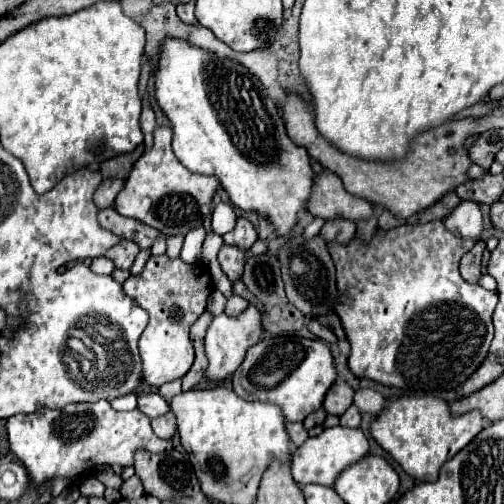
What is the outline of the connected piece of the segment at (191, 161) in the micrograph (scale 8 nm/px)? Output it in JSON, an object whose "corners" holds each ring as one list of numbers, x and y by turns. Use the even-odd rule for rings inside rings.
{"corners":[[167,39,155,73,155,91,159,107,173,125,173,151,177,159,193,173,217,177,235,207,257,211,271,221,279,237,287,235,297,225,299,211,307,207,311,197,313,169,307,151,289,139,283,117,263,83,235,61,221,59,181,39]]}

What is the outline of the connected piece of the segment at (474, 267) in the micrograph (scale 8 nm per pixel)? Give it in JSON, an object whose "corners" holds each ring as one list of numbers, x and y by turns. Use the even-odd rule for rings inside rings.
{"corners":[[485,241,475,243,475,247,461,257,459,271,461,271,461,277,465,281,477,283,481,279,481,257,483,257,483,251,485,251]]}

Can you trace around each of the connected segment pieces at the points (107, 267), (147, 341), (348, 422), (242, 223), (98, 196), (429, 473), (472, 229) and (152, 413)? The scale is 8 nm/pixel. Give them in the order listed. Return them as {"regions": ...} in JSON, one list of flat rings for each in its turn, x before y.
{"regions":[[[95,257,93,259,93,263,91,263,91,271,93,273,101,273,101,275,111,275,113,273,113,263,111,263,111,259,107,259,107,257]],[[167,255,151,257,139,277,129,277,123,283,125,295,149,313,149,323,139,337,139,355,143,363,143,383,159,389,163,383,183,379,193,365,193,345,189,341,189,327,205,311,207,297,211,295,211,275,207,265,185,265,181,259,169,261]],[[351,405,343,415,340,416,339,425,343,427,359,427,361,425,361,413,355,405]],[[237,219,237,225,233,227,233,231,223,235,223,243,235,245,241,249,251,249,255,241,257,241,257,231,247,219]],[[105,179,105,181,97,187,97,191,95,191,95,195,93,195,95,205,97,205,99,209,113,207,113,205,115,205,115,197,117,197,119,191,123,189,123,185,125,185,123,179]],[[401,397,391,399,383,413,371,423,373,439,403,467,415,481,431,483,439,477,439,469,447,459,453,459,479,431,485,427,479,411,453,417,447,403,437,397]],[[463,201,455,211,445,219,445,227,463,239,479,241,483,233,483,215,475,201]],[[145,393,139,397,139,405,137,405,147,417,155,419,159,415,165,415,169,411,169,403,159,395,159,393]]]}

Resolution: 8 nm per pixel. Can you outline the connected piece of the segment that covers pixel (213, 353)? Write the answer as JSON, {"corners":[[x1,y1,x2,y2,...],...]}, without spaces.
{"corners":[[249,305,237,317,227,317,225,313,217,315,213,319,213,323,209,325,207,335,205,335,205,353,207,353,207,359,209,359,209,367,205,371,205,377,209,381,223,381,225,377,233,375,235,369,243,363,247,349,253,347,261,339,261,333,263,333,261,315,253,305]]}

